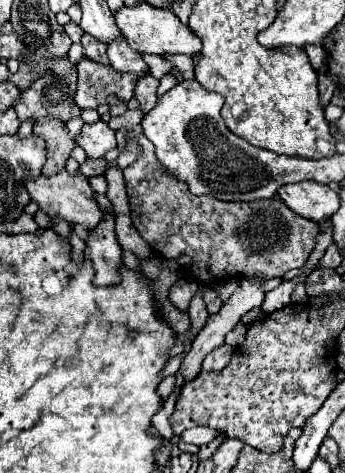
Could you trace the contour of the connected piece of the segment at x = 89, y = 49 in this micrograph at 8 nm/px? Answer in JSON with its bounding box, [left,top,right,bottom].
[82,34,110,64]

